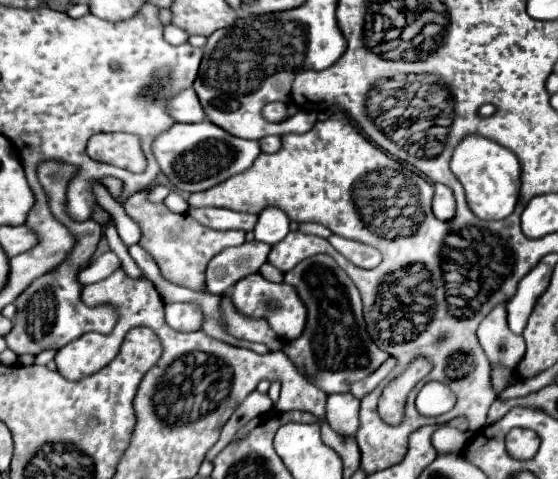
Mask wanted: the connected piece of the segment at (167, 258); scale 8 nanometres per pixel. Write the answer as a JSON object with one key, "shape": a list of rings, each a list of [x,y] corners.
{"shape":[[[148,188],[134,194],[128,198],[124,204],[126,214],[138,222],[142,230],[140,246],[154,258],[154,262],[160,268],[160,274],[180,286],[192,288],[192,290],[202,290],[204,292],[204,270],[206,264],[220,254],[224,248],[230,246],[240,246],[244,242],[244,232],[242,230],[212,230],[208,226],[198,224],[190,214],[174,214],[168,210],[164,204],[154,204],[148,200]]]}

